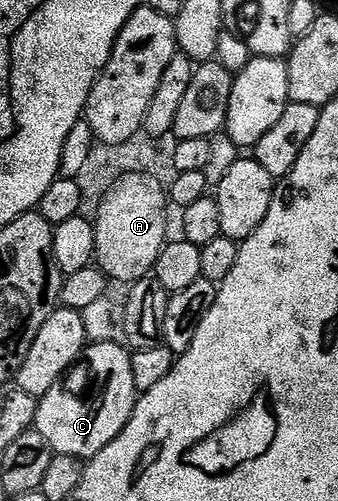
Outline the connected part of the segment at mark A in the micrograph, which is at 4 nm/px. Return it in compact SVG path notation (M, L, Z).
M139 177L120 180L118 186L106 194L101 206L95 263L109 281L116 283L117 280L120 284L131 286L155 269L158 254L169 239L168 216L164 213L169 204L169 198L161 198L159 189L151 180Z

